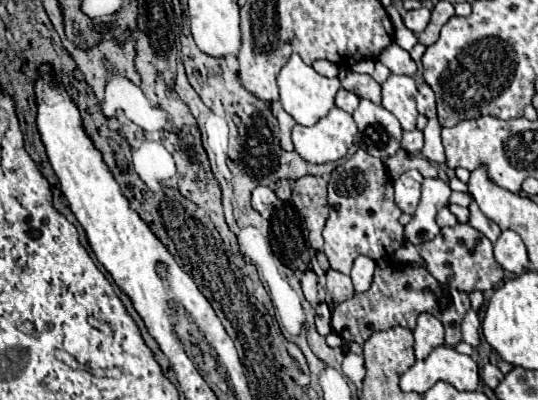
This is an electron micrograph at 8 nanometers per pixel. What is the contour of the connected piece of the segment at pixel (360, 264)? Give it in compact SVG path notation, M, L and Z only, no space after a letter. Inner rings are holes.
M359 256L353 264L351 270L351 280L355 286L355 292L365 292L369 290L371 282L373 282L373 270L375 270L375 260L371 260L369 256Z

